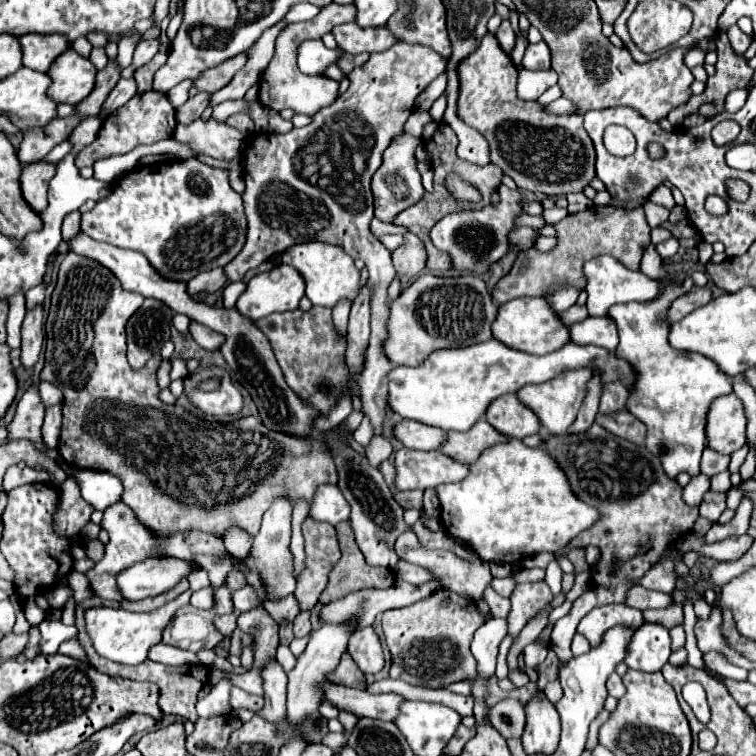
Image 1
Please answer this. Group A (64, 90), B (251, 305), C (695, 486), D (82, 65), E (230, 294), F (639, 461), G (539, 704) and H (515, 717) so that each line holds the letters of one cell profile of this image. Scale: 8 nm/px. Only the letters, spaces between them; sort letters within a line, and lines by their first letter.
A D
B
C
E
F
G
H

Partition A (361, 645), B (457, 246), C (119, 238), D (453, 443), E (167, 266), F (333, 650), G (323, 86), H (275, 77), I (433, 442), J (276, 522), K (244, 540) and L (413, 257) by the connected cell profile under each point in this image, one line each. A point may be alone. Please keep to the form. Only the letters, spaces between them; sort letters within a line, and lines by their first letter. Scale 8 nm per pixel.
A
B
C E
D
F
G H
I
J
K
L

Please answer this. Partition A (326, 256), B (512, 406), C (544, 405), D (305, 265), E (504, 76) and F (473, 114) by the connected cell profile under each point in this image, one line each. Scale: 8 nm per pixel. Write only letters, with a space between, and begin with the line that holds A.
A D
B
C
E F

